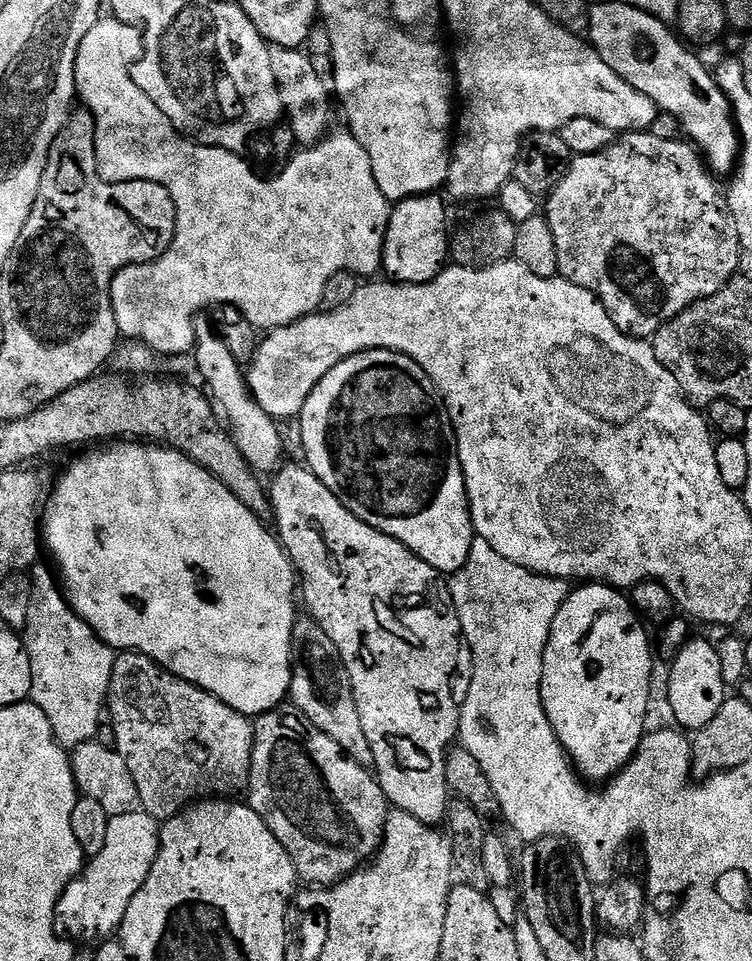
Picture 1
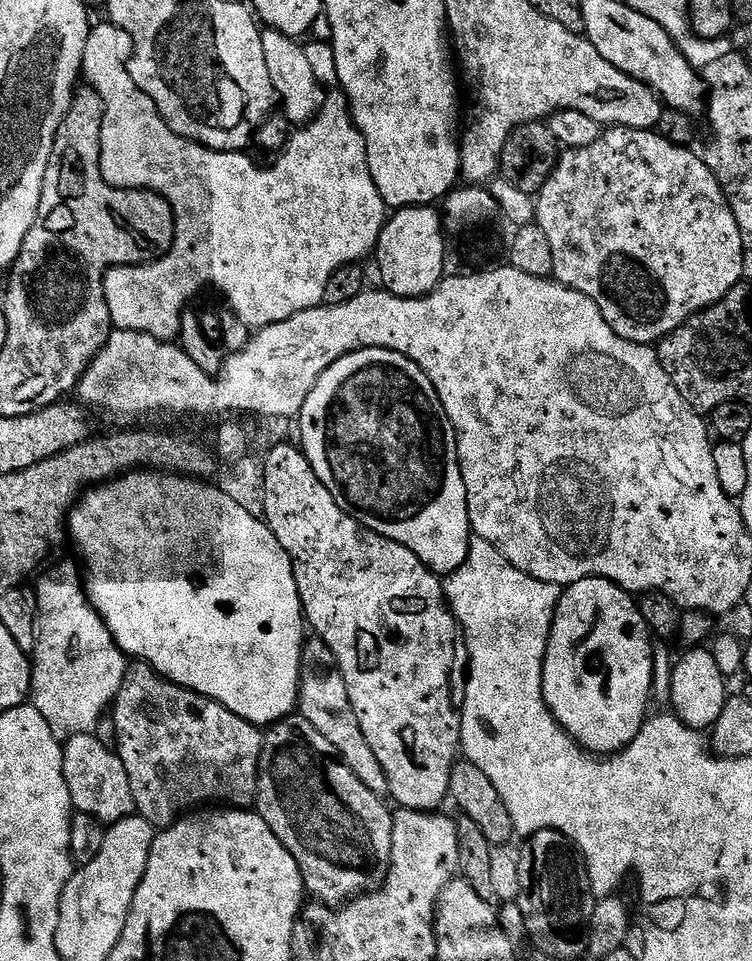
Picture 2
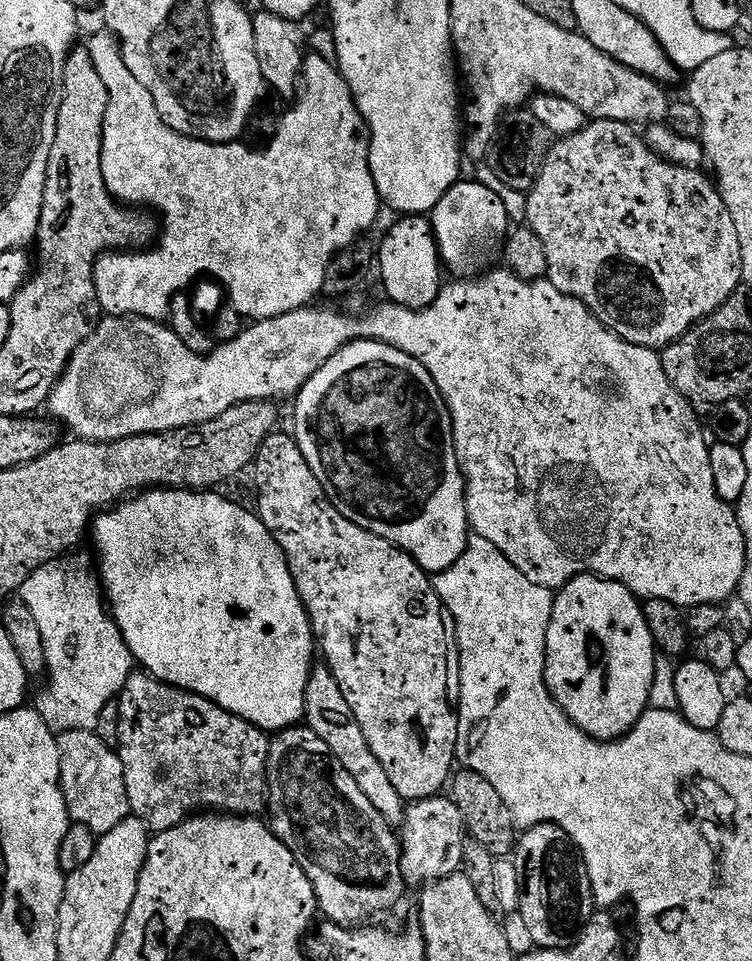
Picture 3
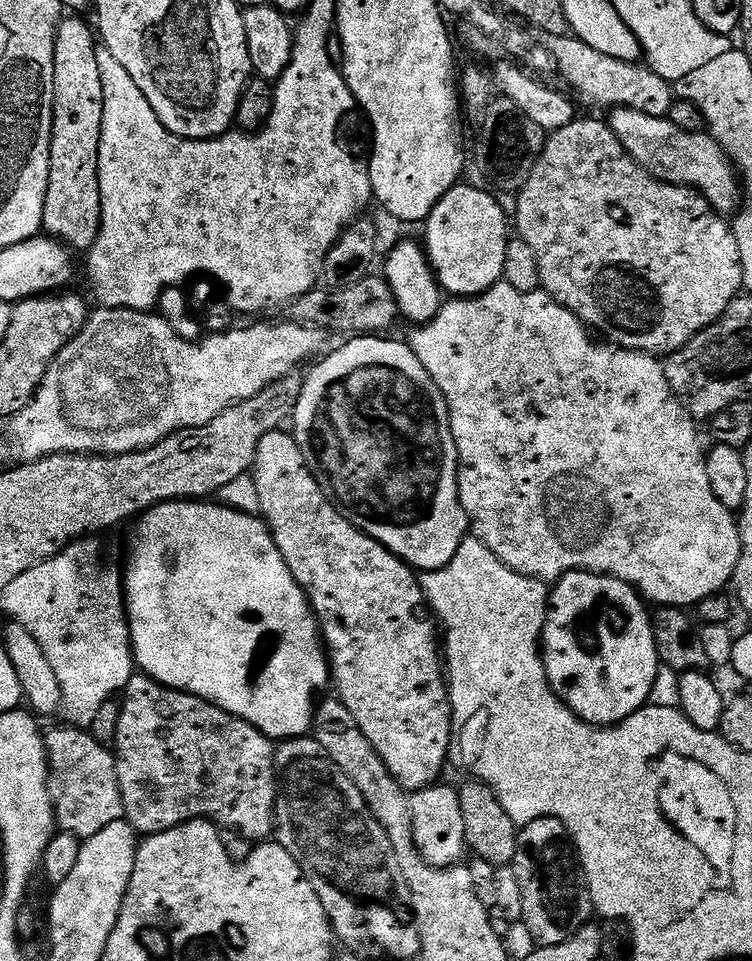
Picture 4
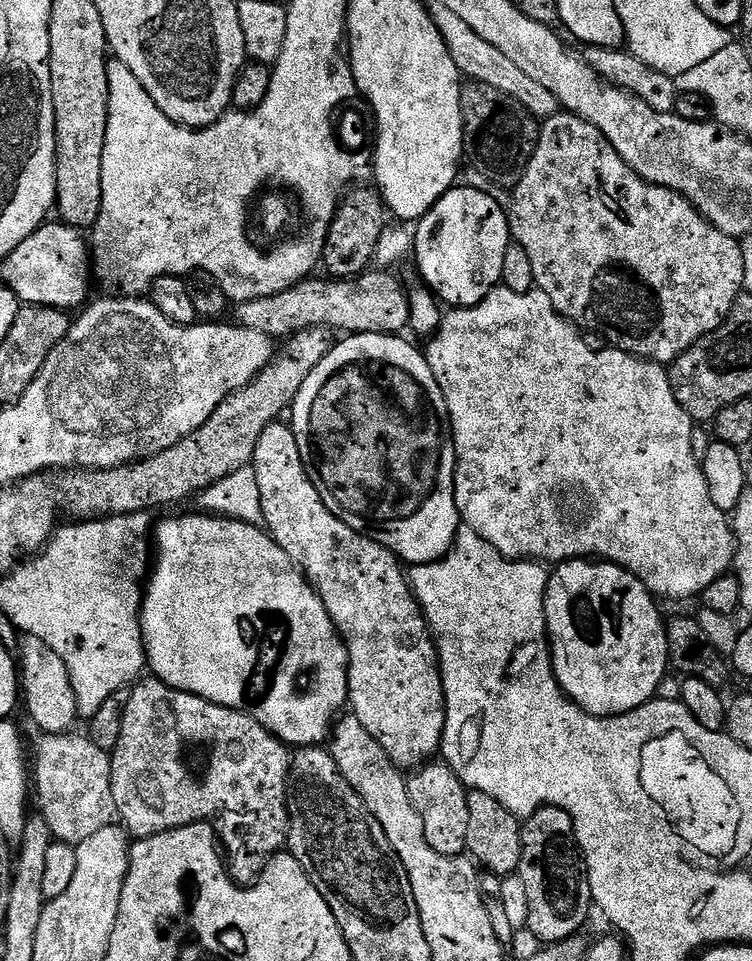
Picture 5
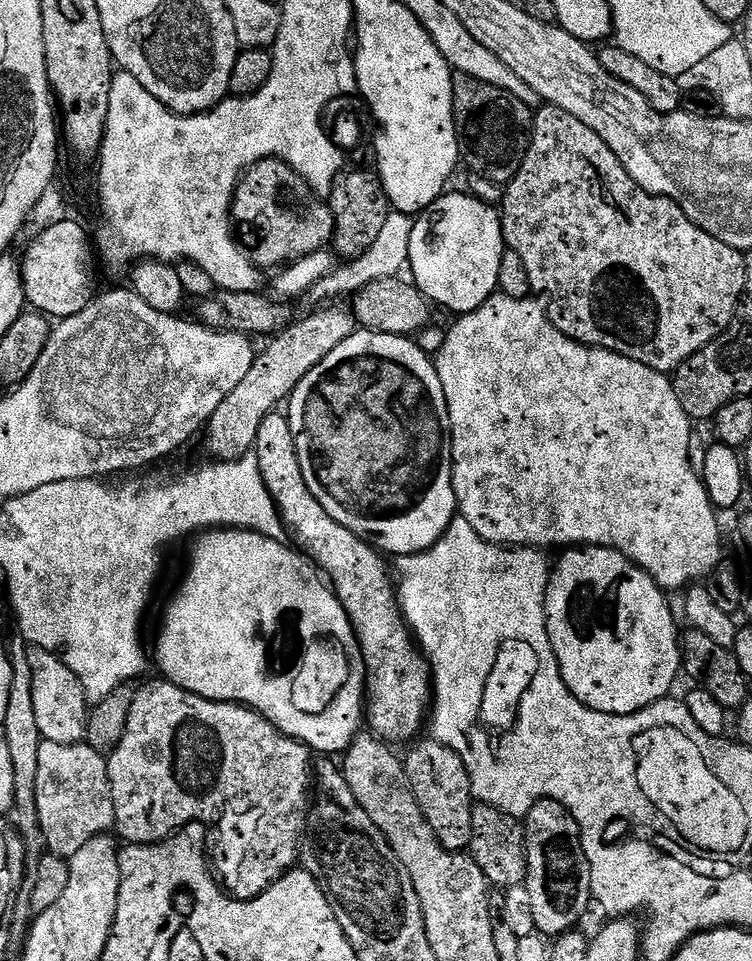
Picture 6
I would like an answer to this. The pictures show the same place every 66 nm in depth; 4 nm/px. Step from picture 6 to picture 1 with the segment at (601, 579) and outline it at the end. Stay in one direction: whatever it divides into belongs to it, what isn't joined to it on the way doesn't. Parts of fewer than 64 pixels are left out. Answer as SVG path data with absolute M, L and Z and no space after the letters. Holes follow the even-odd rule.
M584 582L573 587L568 593L566 602L562 602L562 606L550 626L550 638L546 642L546 650L542 653L540 665L540 701L546 710L546 718L550 718L550 726L554 726L554 734L558 734L558 742L564 747L576 771L585 781L600 780L599 782L607 782L611 780L617 772L621 772L629 764L632 757L640 749L640 741L646 735L644 719L648 716L648 699L652 696L652 652L654 656L653 645L652 648L648 645L647 630L649 631L640 617L636 615L631 599L621 589L599 582Z

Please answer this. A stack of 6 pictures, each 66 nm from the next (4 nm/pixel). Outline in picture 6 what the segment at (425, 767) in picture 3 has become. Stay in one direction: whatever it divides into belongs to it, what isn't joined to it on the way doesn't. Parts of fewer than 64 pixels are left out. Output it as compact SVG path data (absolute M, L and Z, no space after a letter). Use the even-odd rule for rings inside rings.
M277 410L262 418L254 455L262 482L276 504L285 529L296 535L295 547L326 577L356 632L356 643L360 645L366 673L367 727L369 724L373 728L369 729L385 742L411 741L419 737L420 727L423 724L425 727L434 700L431 673L412 629L404 623L389 565L388 568L384 565L385 557L368 541L361 540L346 530L346 526L334 522L334 518L330 518L330 514L326 514L326 510L322 510L322 506L312 497L300 474L294 438L283 411Z

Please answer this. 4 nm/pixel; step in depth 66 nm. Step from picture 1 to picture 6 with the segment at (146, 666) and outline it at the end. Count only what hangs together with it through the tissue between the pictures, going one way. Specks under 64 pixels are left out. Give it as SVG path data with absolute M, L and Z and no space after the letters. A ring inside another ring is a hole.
M167 678L152 680L149 684L139 685L136 688L134 706L130 706L130 722L126 722L126 734L122 734L122 742L107 757L108 781L110 794L114 802L116 815L115 835L121 841L130 844L155 844L158 837L172 835L173 832L193 822L209 822L218 819L218 832L220 850L212 857L212 862L223 886L232 899L240 901L253 900L258 894L266 891L280 876L283 876L296 863L299 857L299 845L302 833L306 827L306 804L304 808L304 795L310 792L310 769L314 764L313 753L305 744L282 735L277 728L265 718L260 716L253 708L245 708L242 704L207 700L193 692L187 692Z

